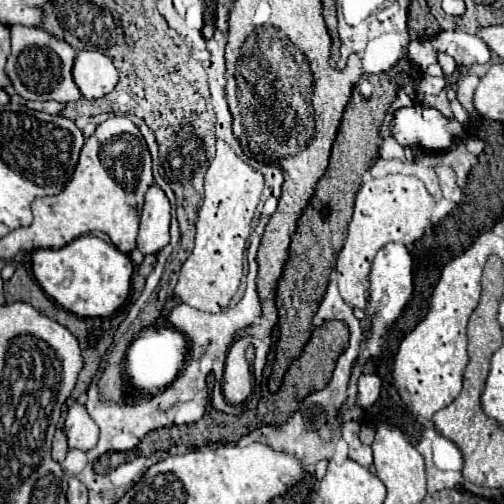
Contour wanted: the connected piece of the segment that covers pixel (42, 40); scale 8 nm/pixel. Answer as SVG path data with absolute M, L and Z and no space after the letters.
M20 24L8 26L12 38L12 52L6 62L6 74L18 92L26 100L56 100L56 102L76 102L82 98L78 86L72 80L72 66L76 60L76 50L60 40L58 36Z

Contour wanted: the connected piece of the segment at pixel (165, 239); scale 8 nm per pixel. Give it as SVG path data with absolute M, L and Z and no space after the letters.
M152 186L146 192L146 202L140 214L138 250L148 254L158 254L170 242L170 202L162 188Z

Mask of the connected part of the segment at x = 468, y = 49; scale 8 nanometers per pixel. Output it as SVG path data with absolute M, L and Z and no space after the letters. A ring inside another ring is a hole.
M440 32L431 40L438 52L450 54L460 66L466 68L470 68L472 64L486 64L492 56L490 48L480 36L470 36L466 32Z

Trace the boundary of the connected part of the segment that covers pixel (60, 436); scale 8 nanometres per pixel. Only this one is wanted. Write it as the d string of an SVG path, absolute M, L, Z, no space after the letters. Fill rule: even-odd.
M56 430L54 434L54 442L52 442L52 458L56 462L62 462L66 458L66 452L68 452L68 444L66 444L66 436L62 430Z

